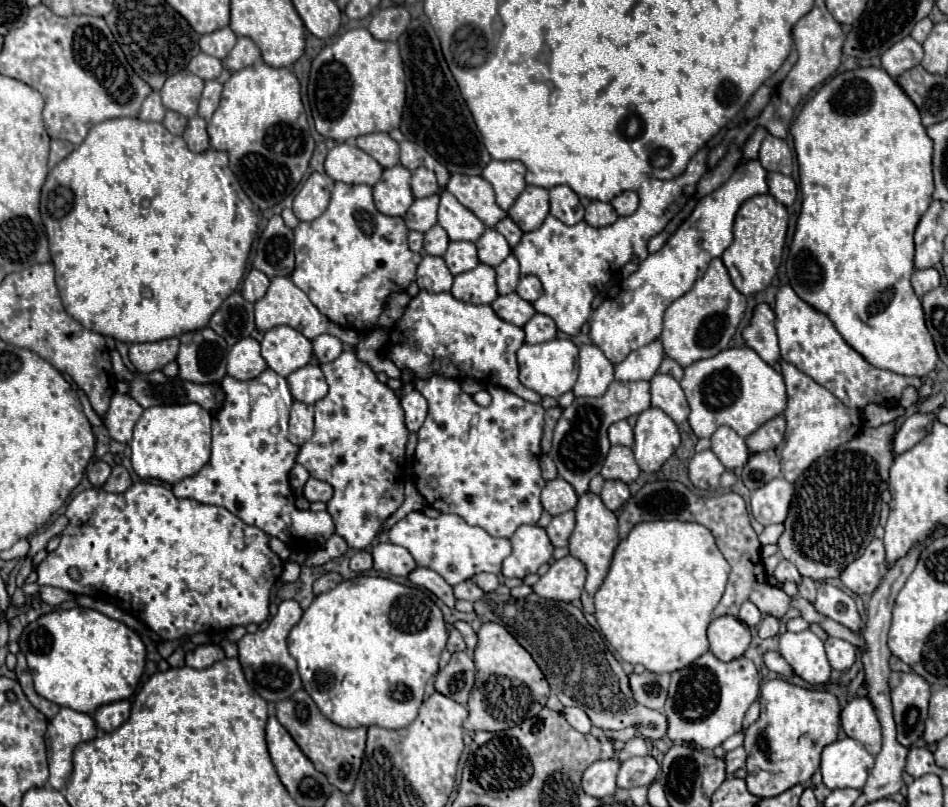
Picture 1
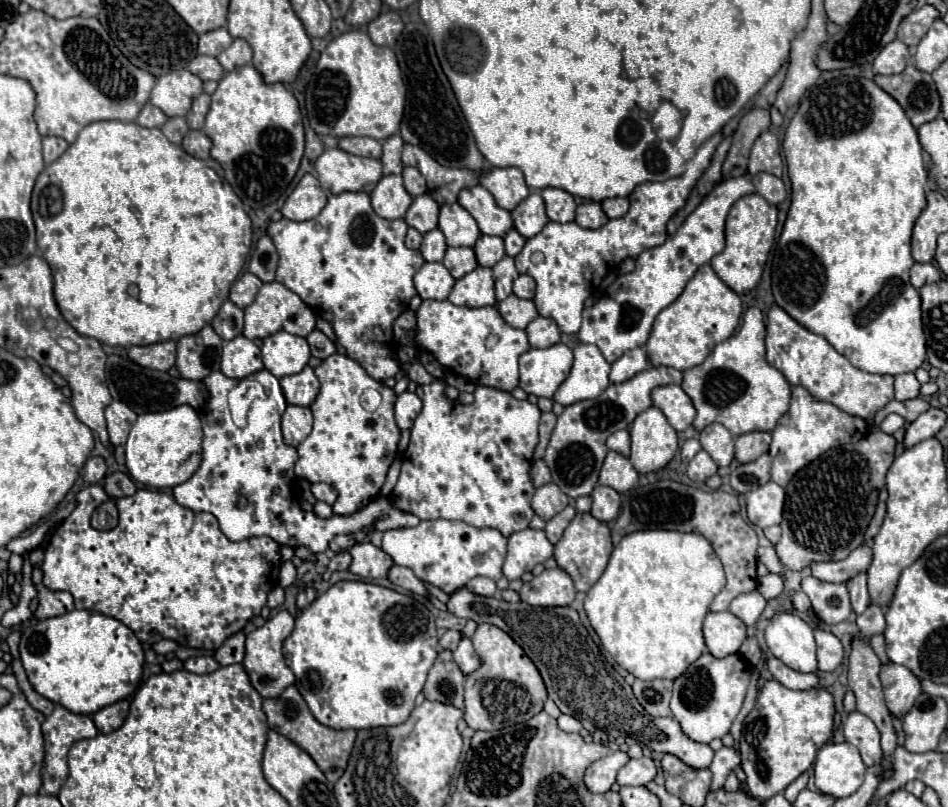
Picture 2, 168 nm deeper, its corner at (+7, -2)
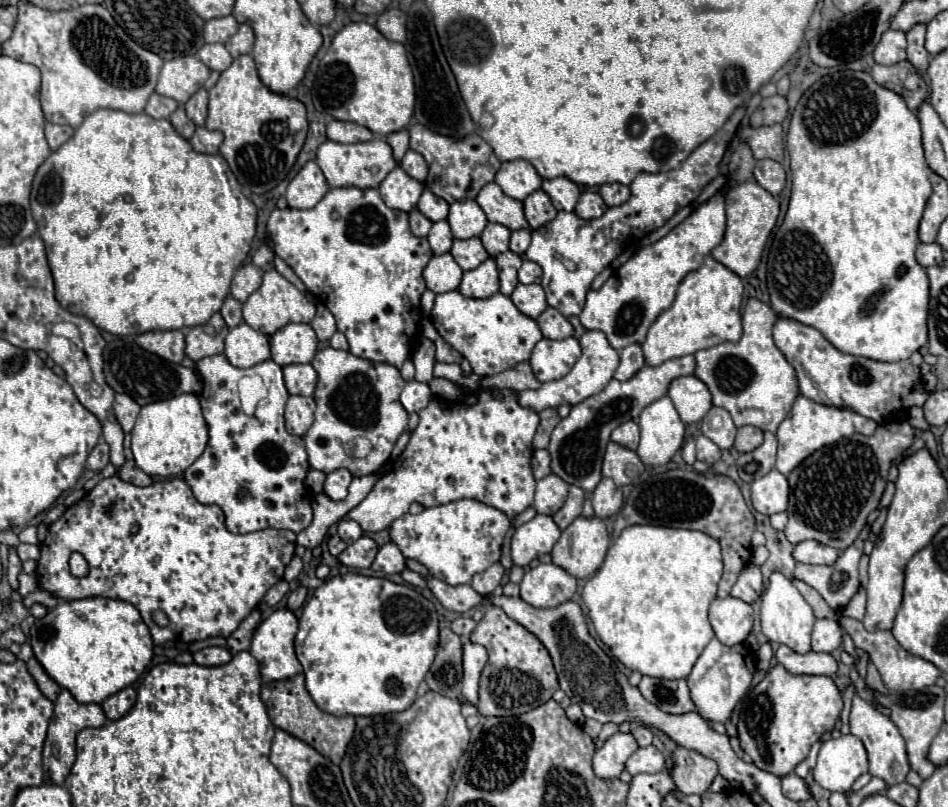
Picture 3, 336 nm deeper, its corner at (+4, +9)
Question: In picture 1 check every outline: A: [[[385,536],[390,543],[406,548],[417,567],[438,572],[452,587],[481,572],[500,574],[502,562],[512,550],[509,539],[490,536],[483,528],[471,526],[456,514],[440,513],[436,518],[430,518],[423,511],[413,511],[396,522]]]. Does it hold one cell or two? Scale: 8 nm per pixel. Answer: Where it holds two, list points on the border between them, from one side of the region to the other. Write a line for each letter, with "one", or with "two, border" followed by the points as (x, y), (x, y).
A: one

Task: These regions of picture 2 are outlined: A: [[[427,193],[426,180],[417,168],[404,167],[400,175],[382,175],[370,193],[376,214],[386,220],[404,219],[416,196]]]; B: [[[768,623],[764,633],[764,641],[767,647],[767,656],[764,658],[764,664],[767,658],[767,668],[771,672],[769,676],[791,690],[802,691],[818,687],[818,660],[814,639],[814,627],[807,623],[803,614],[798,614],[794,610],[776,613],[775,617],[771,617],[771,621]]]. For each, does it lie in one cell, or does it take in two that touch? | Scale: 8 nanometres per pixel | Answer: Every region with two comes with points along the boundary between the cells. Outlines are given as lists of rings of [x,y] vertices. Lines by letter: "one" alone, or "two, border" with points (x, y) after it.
A: two, border (400, 175), (404, 189), (413, 199)
B: two, border (767, 654), (774, 655), (797, 671), (817, 673)

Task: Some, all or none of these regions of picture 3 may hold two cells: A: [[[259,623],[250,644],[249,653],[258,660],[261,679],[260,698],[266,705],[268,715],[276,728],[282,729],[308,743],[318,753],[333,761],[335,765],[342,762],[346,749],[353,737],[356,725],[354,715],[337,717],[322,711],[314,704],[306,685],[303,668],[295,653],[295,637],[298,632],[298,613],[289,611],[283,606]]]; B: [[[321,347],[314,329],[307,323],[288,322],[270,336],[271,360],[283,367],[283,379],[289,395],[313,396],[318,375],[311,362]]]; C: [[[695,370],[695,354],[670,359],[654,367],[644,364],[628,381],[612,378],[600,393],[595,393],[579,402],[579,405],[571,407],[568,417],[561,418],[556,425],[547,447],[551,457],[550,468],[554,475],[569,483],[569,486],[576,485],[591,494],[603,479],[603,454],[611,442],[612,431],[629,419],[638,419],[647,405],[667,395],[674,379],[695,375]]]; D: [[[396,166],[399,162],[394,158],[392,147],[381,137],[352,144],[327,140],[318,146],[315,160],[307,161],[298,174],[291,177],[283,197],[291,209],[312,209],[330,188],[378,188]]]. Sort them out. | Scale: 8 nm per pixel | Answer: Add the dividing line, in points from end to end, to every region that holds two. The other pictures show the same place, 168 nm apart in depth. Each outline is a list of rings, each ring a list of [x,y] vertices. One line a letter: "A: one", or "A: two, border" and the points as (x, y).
A: two, border (302, 673), (300, 672), (280, 680), (263, 682)
B: two, border (310, 364), (290, 363), (283, 367)
C: one
D: two, border (315, 160), (323, 174), (330, 187)

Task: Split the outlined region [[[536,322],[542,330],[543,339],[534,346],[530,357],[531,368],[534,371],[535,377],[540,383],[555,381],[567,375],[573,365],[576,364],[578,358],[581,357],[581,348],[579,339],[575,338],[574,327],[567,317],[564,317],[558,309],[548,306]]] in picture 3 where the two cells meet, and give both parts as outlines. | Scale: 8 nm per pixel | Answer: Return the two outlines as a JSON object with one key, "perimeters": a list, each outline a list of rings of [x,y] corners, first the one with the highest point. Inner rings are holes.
{"perimeters":[[[[548,306],[536,322],[542,330],[542,336],[546,339],[561,340],[575,335],[574,327],[567,317],[564,317],[558,309]]],[[[574,336],[561,340],[543,338],[534,346],[529,362],[535,377],[542,384],[567,375],[579,357],[580,342]]]]}

